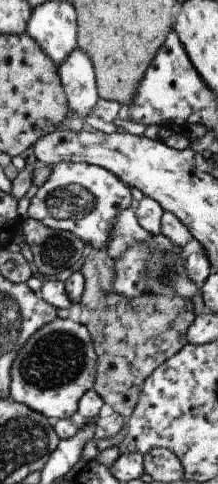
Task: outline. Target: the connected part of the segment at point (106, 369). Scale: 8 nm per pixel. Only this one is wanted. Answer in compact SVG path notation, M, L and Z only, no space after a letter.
M93 249L85 258L79 273L84 279L84 290L78 304L81 306L79 312L79 323L85 326L93 342L93 351L96 357L96 376L92 390L101 398L101 401L116 414L119 414L126 422L135 407L141 384L160 366L167 358L174 356L179 350L186 346L187 328L196 318L193 314L191 299L185 299L177 294L139 296L128 300L123 296L112 292L113 283L113 261L107 252Z

